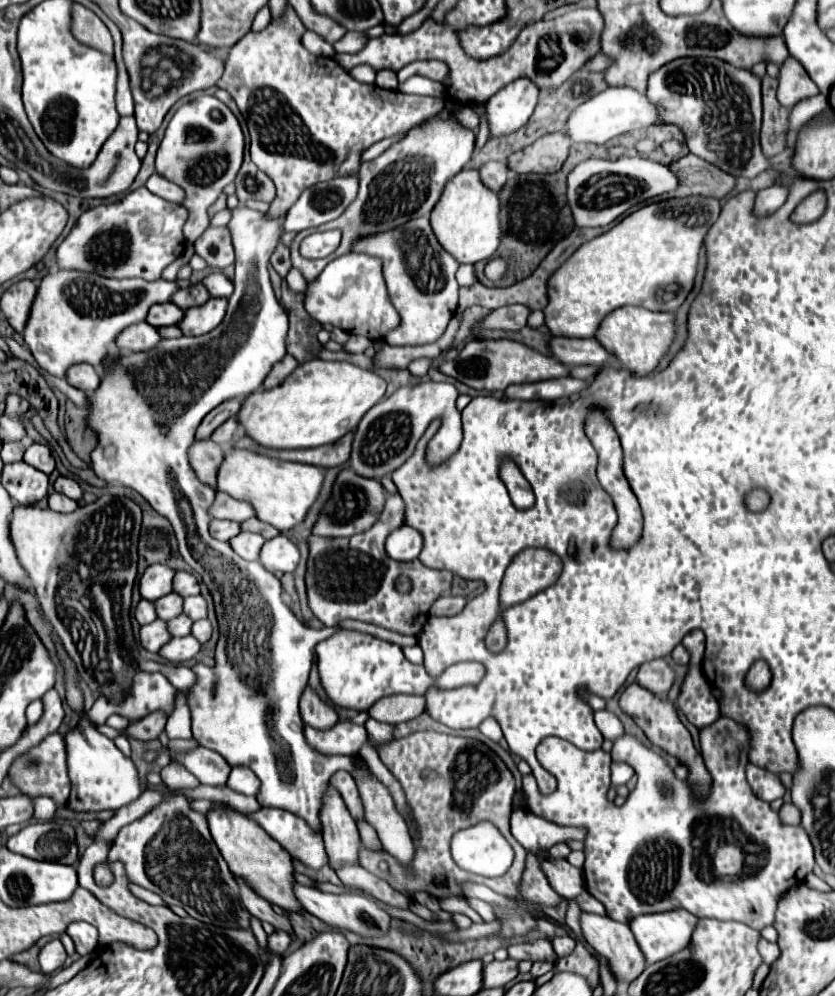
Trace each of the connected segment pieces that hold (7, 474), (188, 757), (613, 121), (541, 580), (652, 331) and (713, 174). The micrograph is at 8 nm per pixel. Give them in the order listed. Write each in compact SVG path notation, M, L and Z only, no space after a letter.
M25 461L7 463L1 471L1 483L19 505L35 505L49 491L49 477Z
M199 746L181 755L169 751L169 755L181 761L203 785L225 785L231 773L231 765L217 752L205 747Z
M607 87L599 95L595 95L593 99L589 99L581 107L577 107L577 111L573 111L573 115L569 115L569 119L563 127L563 133L571 139L571 143L603 145L617 135L623 135L627 131L641 129L647 125L655 125L655 123L659 123L655 107L649 103L649 99L645 95L639 95L631 87Z
M525 549L521 551L505 571L501 583L501 609L507 609L519 601L533 597L545 587L553 585L561 575L561 559L553 551Z
M619 307L601 321L595 339L601 339L601 345L607 351L613 351L627 371L631 371L635 377L643 377L657 367L673 341L673 317L673 313L653 313L641 307Z
M695 155L681 157L679 161L671 163L669 169L679 177L677 191L669 193L673 197L687 197L699 193L699 195L713 195L717 199L723 199L735 185L735 179L731 175L719 171L719 167Z

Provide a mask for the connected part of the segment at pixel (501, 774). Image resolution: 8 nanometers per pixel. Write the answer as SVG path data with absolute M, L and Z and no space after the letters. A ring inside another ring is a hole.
M417 731L417 733L411 733L407 737L393 739L393 743L383 743L377 751L379 751L379 757L385 763L385 767L401 781L403 791L407 795L407 801L411 805L413 817L415 817L415 821L419 825L421 837L419 837L419 841L415 841L415 847L417 847L417 855L415 855L415 861L413 861L415 875L411 875L407 869L403 869L389 853L385 853L385 851L383 853L373 853L373 851L369 851L365 847L361 847L361 855L359 855L361 867L365 867L367 871L375 873L377 877L383 877L385 881L391 883L393 889L401 891L407 897L413 891L427 891L429 895L433 895L437 899L443 899L443 897L449 897L449 895L461 895L461 887L459 885L463 881L483 883L483 885L491 887L493 891L497 891L501 895L517 897L519 895L519 885L517 883L521 881L521 873L523 873L523 865L525 865L525 849L521 845L513 847L515 861L513 861L511 869L505 875L491 877L491 879L467 873L461 867L457 867L453 857L451 857L451 849L449 849L451 837L453 837L455 831L459 831L463 827L477 825L479 821L491 821L503 835L511 833L509 831L509 815L511 815L511 799L513 799L513 793L515 793L515 779L513 779L513 773L499 759L499 755L495 751L491 751L485 743L477 741L477 739L467 739L467 737L457 737L457 735L437 733L437 731ZM381 859L385 859L389 863L389 873L383 873L383 871L377 869Z

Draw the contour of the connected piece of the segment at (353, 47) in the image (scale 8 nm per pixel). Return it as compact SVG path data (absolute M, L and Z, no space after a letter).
M345 33L345 37L341 37L337 43L333 43L333 49L337 53L355 53L359 49L363 49L363 45L367 43L367 37L363 33Z

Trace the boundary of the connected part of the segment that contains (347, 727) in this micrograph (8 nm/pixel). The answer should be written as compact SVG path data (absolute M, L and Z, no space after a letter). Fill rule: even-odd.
M339 721L337 727L329 731L305 727L305 741L315 751L321 751L321 755L357 755L367 739L365 727L353 725L349 721Z

